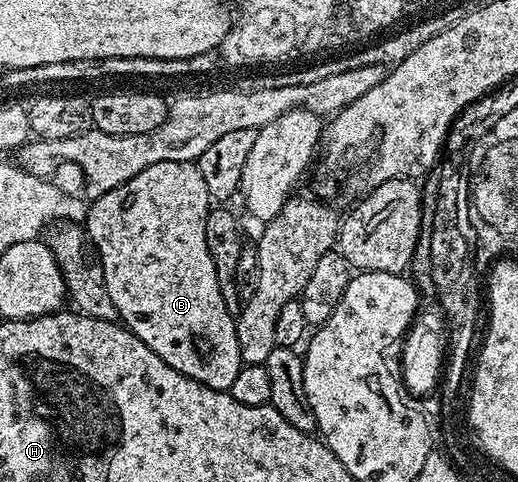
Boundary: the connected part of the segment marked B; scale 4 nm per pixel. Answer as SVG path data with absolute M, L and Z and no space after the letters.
M191 161L182 163L154 163L154 167L146 167L146 171L138 171L134 179L114 187L114 191L106 191L106 195L95 198L87 206L86 236L92 245L96 244L95 256L98 258L99 272L104 276L104 285L110 293L110 298L117 308L118 318L158 359L162 359L174 371L194 379L211 389L231 390L234 378L238 375L242 364L238 351L238 335L236 334L236 317L228 310L224 302L225 290L222 288L218 275L214 271L214 259L210 259L210 251L206 247L206 215L210 208L210 198L206 191L206 183L202 179L199 164Z

